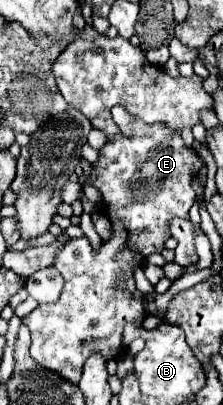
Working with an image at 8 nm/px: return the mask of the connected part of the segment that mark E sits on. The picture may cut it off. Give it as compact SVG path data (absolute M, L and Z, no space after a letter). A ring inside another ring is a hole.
M115 105L113 121L119 125L119 137L111 137L99 151L99 161L91 165L91 175L79 177L81 185L93 185L103 195L103 213L111 215L113 235L109 241L101 241L99 249L93 249L89 239L71 239L55 257L55 269L63 275L65 287L57 303L39 305L29 315L21 319L31 331L31 357L43 365L43 369L59 373L65 381L77 385L81 379L81 369L87 357L93 353L101 353L107 361L117 359L119 353L125 353L133 339L149 337L149 331L143 327L145 307L141 301L141 293L135 287L133 271L143 267L147 257L153 253L161 253L165 249L165 241L171 237L167 233L167 225L173 217L189 219L189 209L195 203L193 181L199 169L203 167L201 157L185 147L179 133L171 133L167 125L147 125L135 117L131 117L121 105ZM129 251L139 257L129 257Z

